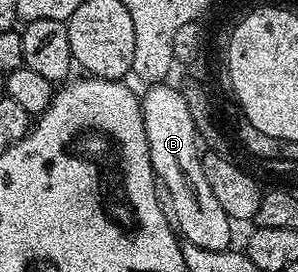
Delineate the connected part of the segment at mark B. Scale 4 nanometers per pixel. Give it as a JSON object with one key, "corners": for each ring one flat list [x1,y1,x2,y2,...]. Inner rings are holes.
{"corners":[[154,83,151,84,147,89,149,89,146,93,143,92,141,103,142,103,142,114,144,115,144,125,145,125,145,134,148,136,148,143,149,143,149,157,152,159,152,165,154,169,155,176,159,181,159,184,162,186,164,185,166,189,163,187,164,195,166,195,167,204,168,204,168,211,173,219,175,228,177,232,181,235,181,238,187,243,192,244,194,246,202,247,205,250,224,250,229,248,229,241,230,241,230,225,229,221,230,218,228,217,227,213,224,211,223,207,221,207,220,203,217,202,216,197,212,192,212,187,209,186,208,181,205,178,204,174,204,167,202,165,202,149,200,146,200,134,195,127,195,121,192,119,191,112,188,111,187,101,183,99,183,95,179,88,174,88,169,86,168,83]]}

